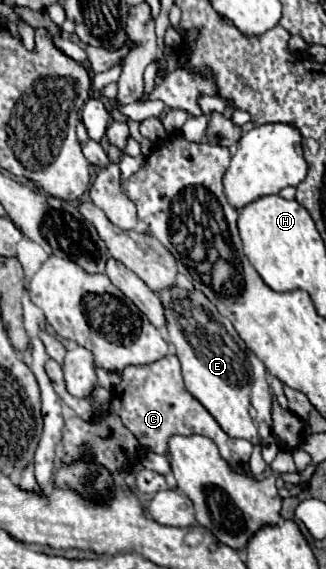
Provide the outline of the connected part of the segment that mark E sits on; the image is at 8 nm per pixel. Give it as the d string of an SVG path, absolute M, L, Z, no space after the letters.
M173 285L169 289L161 289L157 295L165 309L167 339L175 345L183 367L185 387L215 417L227 435L247 439L251 443L261 443L257 421L251 413L251 385L255 375L253 365L263 365L257 361L257 357L251 355L243 339L233 329L231 321L223 317L201 291L193 289L191 293L185 293L185 289Z

